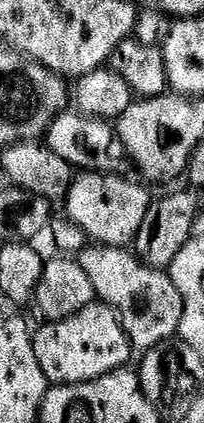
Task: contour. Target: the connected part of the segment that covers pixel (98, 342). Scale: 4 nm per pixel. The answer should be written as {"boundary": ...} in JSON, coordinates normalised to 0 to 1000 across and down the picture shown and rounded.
{"boundary":[[[485,709],[363,738],[363,747],[279,761],[221,759],[211,768],[201,780],[172,783],[157,811],[240,905],[358,913],[387,903],[456,903],[642,858],[627,853],[657,839],[657,820],[608,783],[608,764],[544,723]]]}

